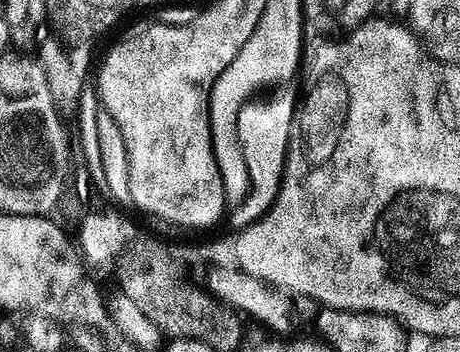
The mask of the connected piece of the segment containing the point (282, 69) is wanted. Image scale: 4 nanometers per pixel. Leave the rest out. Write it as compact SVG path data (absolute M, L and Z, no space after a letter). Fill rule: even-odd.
M262 17L254 34L235 56L233 63L215 80L209 93L208 118L211 121L211 143L222 175L225 204L237 208L244 204L251 190L248 167L236 149L232 121L235 120L236 105L261 84L293 78L298 71L304 43L296 43L296 25L280 25L280 17Z

